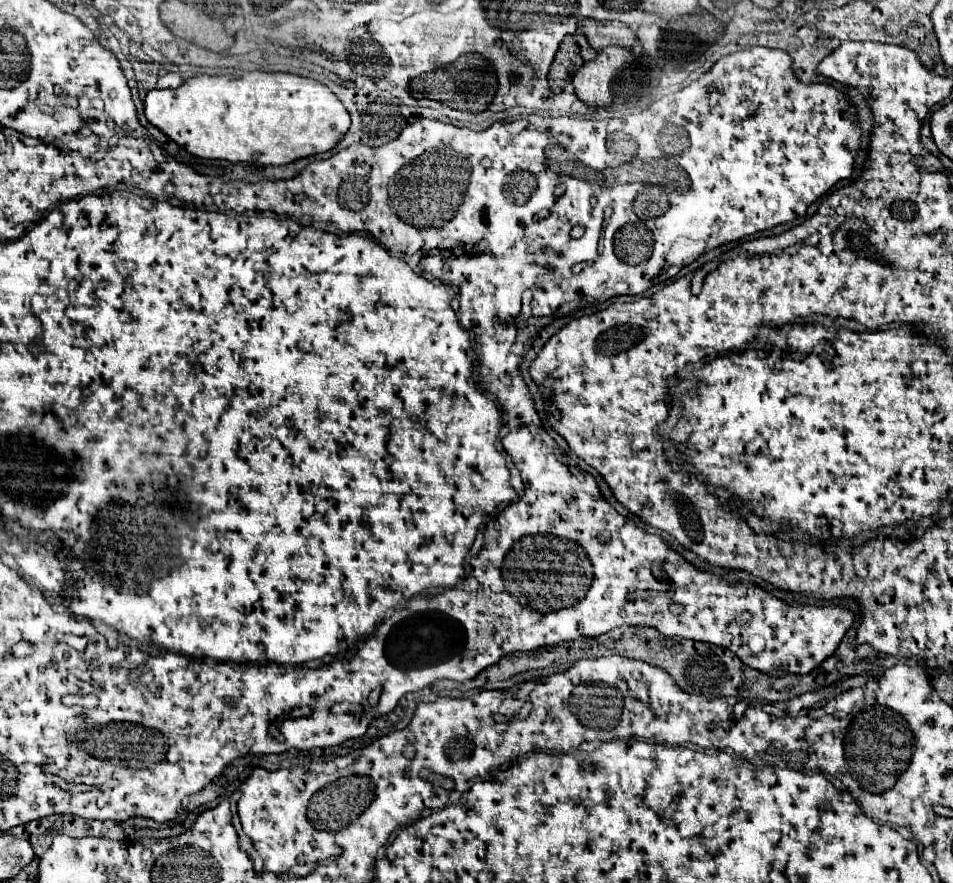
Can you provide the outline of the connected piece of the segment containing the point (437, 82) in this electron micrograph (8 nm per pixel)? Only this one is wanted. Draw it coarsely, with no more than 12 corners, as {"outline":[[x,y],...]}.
{"outline":[[477,53],[415,77],[415,99],[479,113],[497,93]]}

